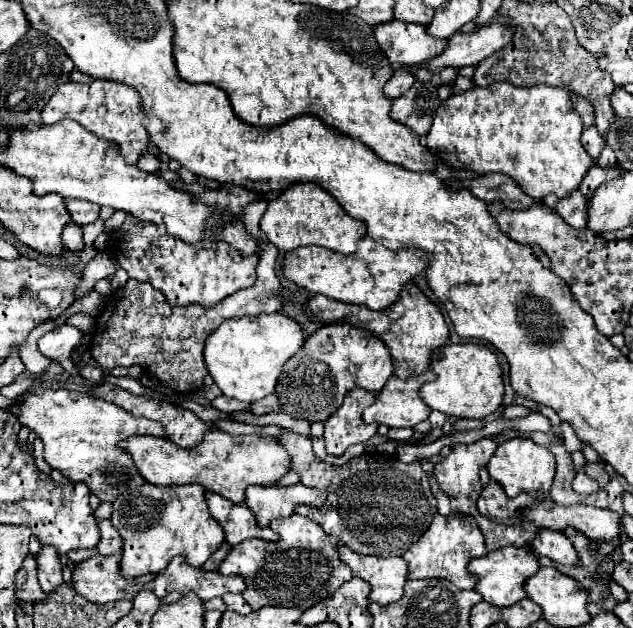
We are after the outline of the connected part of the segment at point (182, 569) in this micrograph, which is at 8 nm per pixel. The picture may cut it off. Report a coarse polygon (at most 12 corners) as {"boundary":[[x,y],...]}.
{"boundary":[[181,556],[151,582],[159,600],[195,592],[205,602],[243,592],[241,576],[191,568]]}

